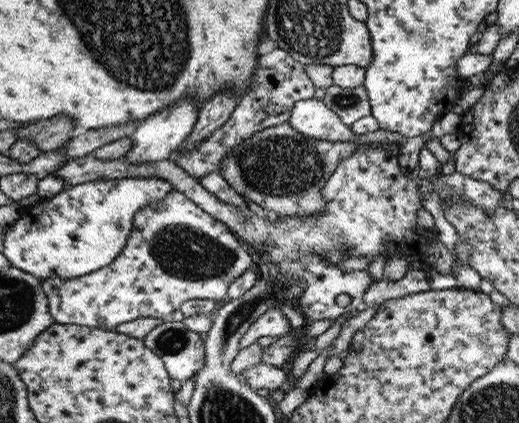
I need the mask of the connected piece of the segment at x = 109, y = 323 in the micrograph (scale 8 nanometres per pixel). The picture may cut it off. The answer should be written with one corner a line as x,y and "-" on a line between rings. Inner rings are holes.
170,190
162,201
138,209
124,249
113,263
82,278
49,278
41,281
49,300
50,314
58,324
73,324
114,330
122,323
141,317
167,321
180,305
190,299
210,299
222,304
230,285
255,263
246,245
224,222
206,213
197,203
178,190

